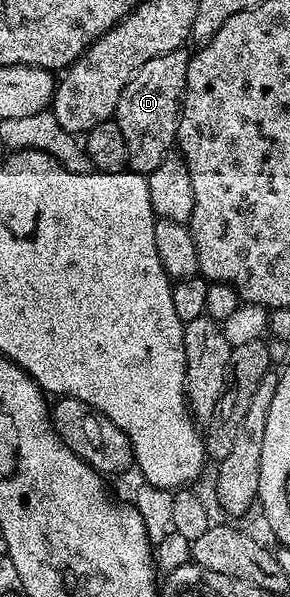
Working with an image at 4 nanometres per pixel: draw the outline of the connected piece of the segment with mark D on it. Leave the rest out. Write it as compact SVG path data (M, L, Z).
M186 48L169 51L169 55L161 55L145 63L145 67L141 67L135 74L135 78L123 88L123 94L119 96L119 102L115 104L113 120L121 127L121 135L125 135L125 147L129 147L127 163L132 173L144 175L152 173L169 156L176 144L181 102L187 88L187 68L191 66L191 57L187 52Z

